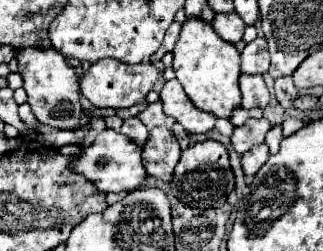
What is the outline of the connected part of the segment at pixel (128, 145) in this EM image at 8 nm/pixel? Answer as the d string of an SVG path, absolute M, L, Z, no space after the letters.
M104 130L94 138L94 142L88 148L80 148L70 162L70 170L76 174L82 174L86 180L90 180L100 192L132 192L140 188L142 180L146 178L146 170L142 166L142 152L140 148L124 138L120 132Z

